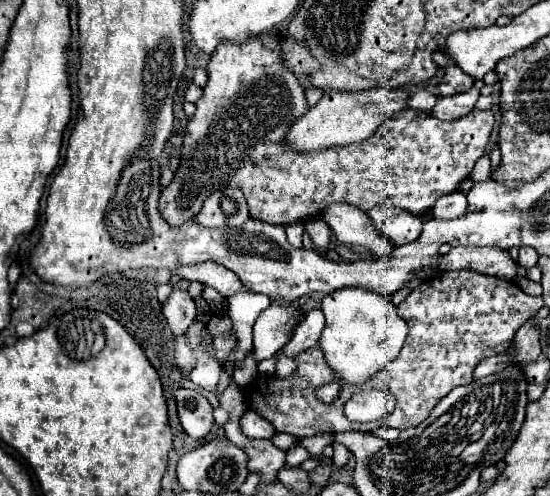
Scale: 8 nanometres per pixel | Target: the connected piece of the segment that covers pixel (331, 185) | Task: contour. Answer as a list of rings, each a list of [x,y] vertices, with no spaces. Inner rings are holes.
[[[263,33],[261,37],[249,37],[245,45],[223,41],[213,51],[207,73],[211,79],[203,87],[203,97],[195,103],[195,115],[187,123],[179,169],[159,199],[161,215],[175,227],[193,219],[203,201],[223,187],[241,189],[251,217],[273,225],[291,225],[317,217],[331,203],[347,203],[363,213],[375,205],[393,205],[411,215],[425,217],[439,197],[455,193],[459,185],[469,179],[477,159],[487,149],[495,123],[493,111],[473,109],[469,115],[457,121],[441,121],[427,111],[405,107],[361,143],[301,153],[289,149],[285,139],[291,125],[309,109],[309,105],[299,79],[289,73],[281,57],[281,45],[275,35]]]

